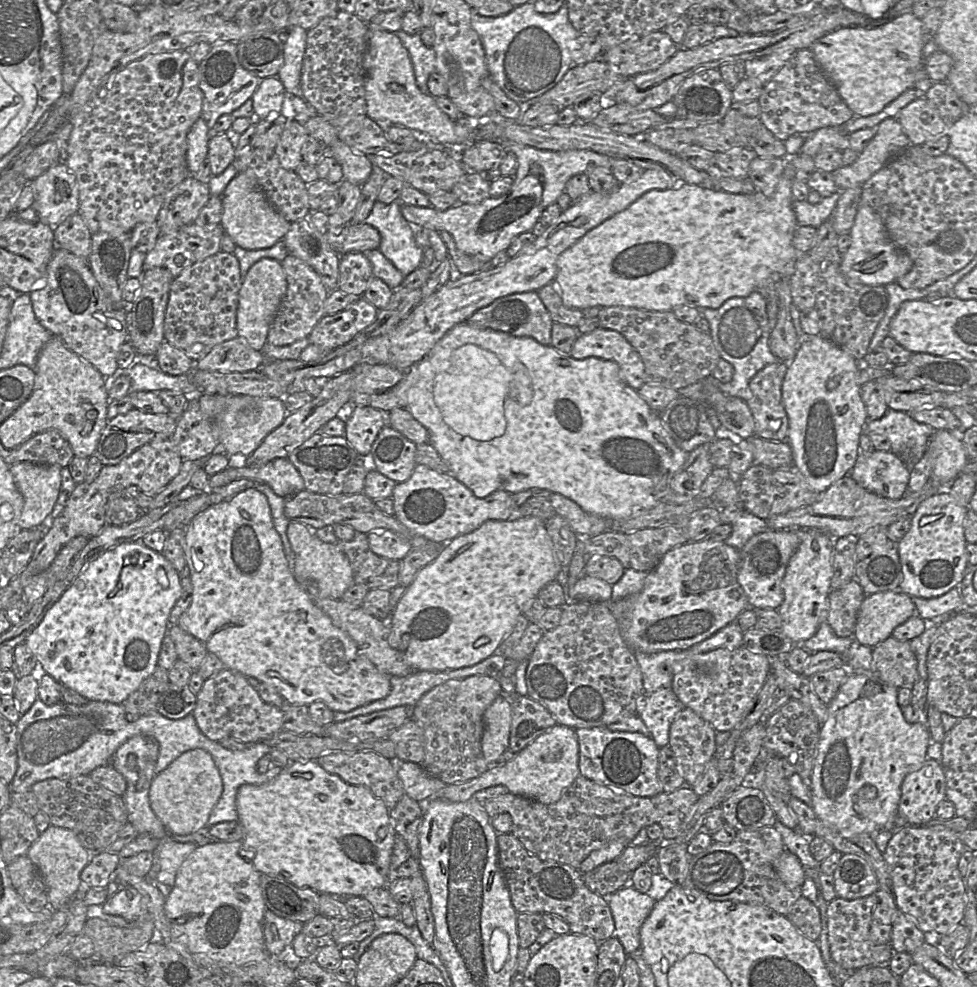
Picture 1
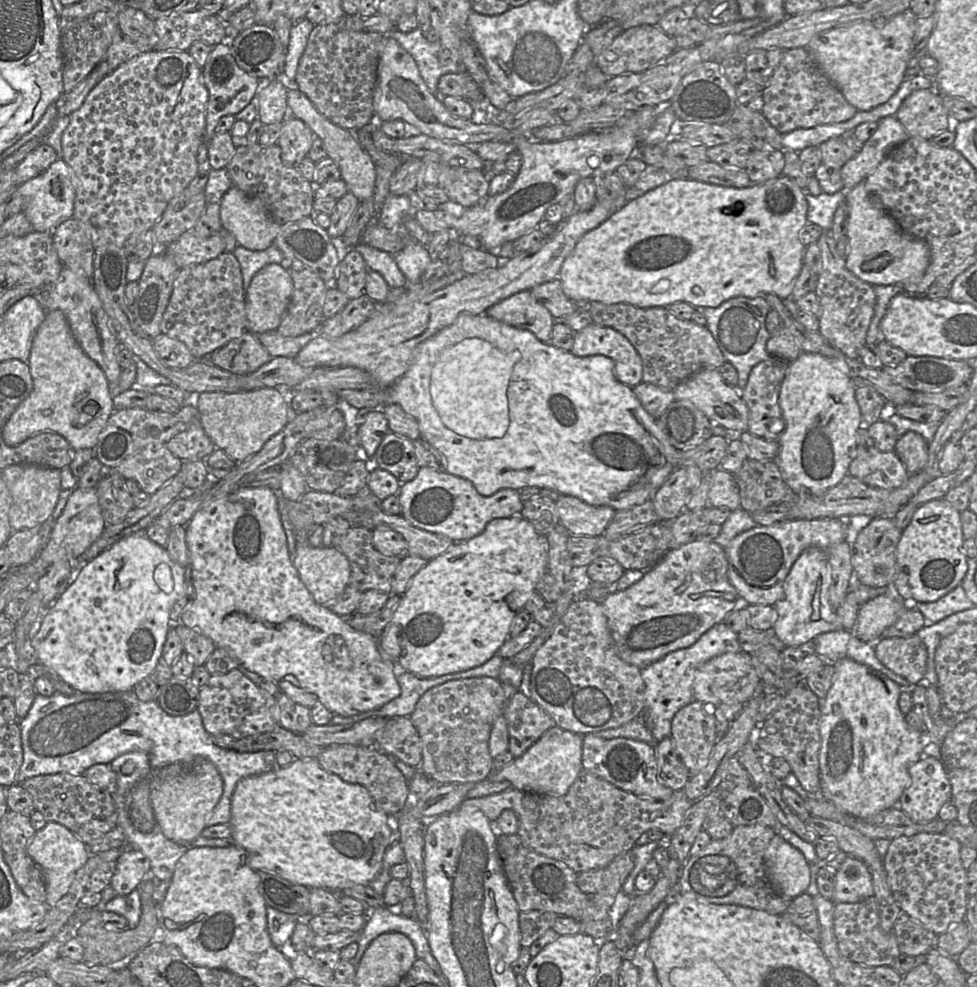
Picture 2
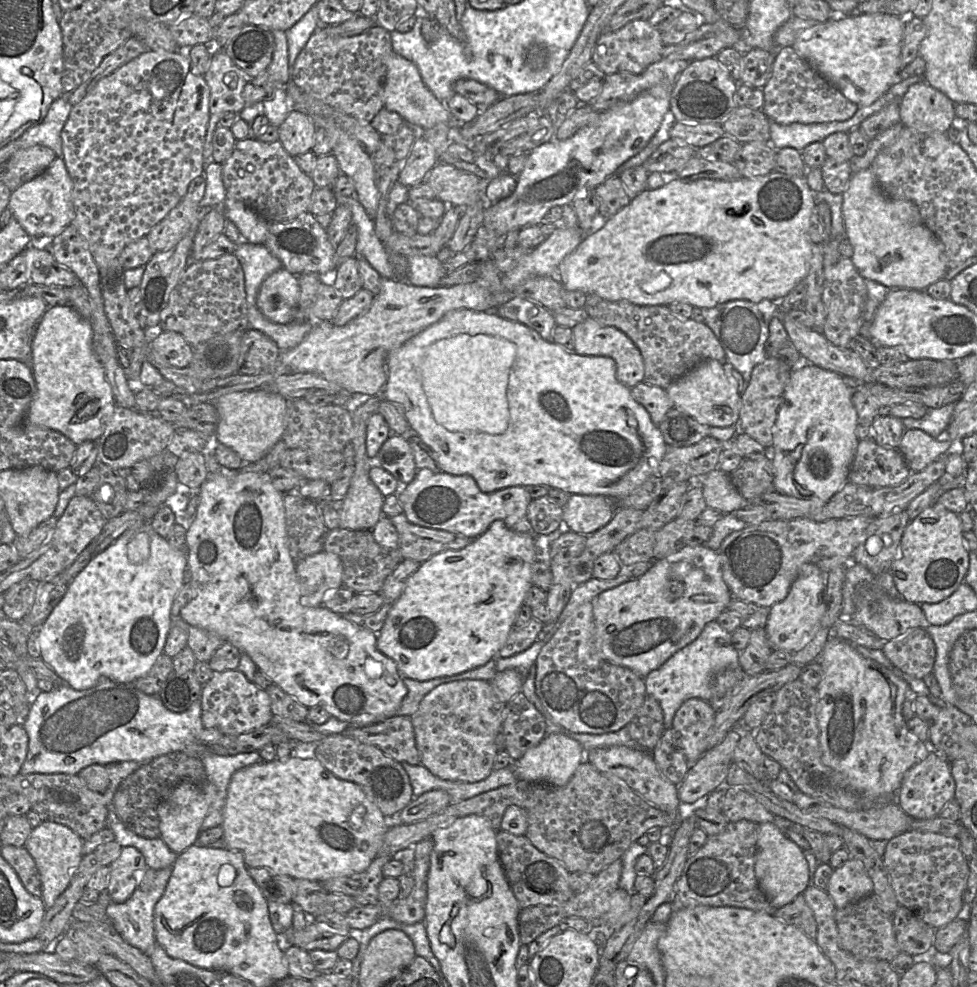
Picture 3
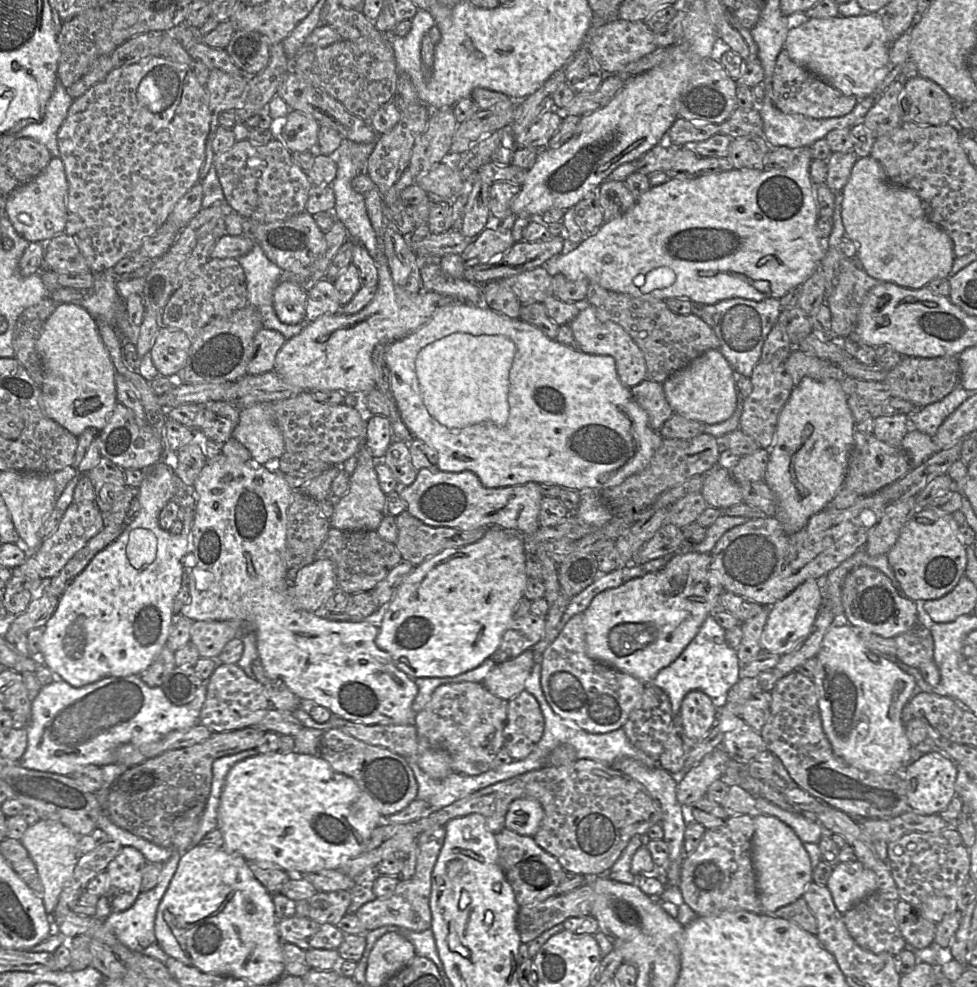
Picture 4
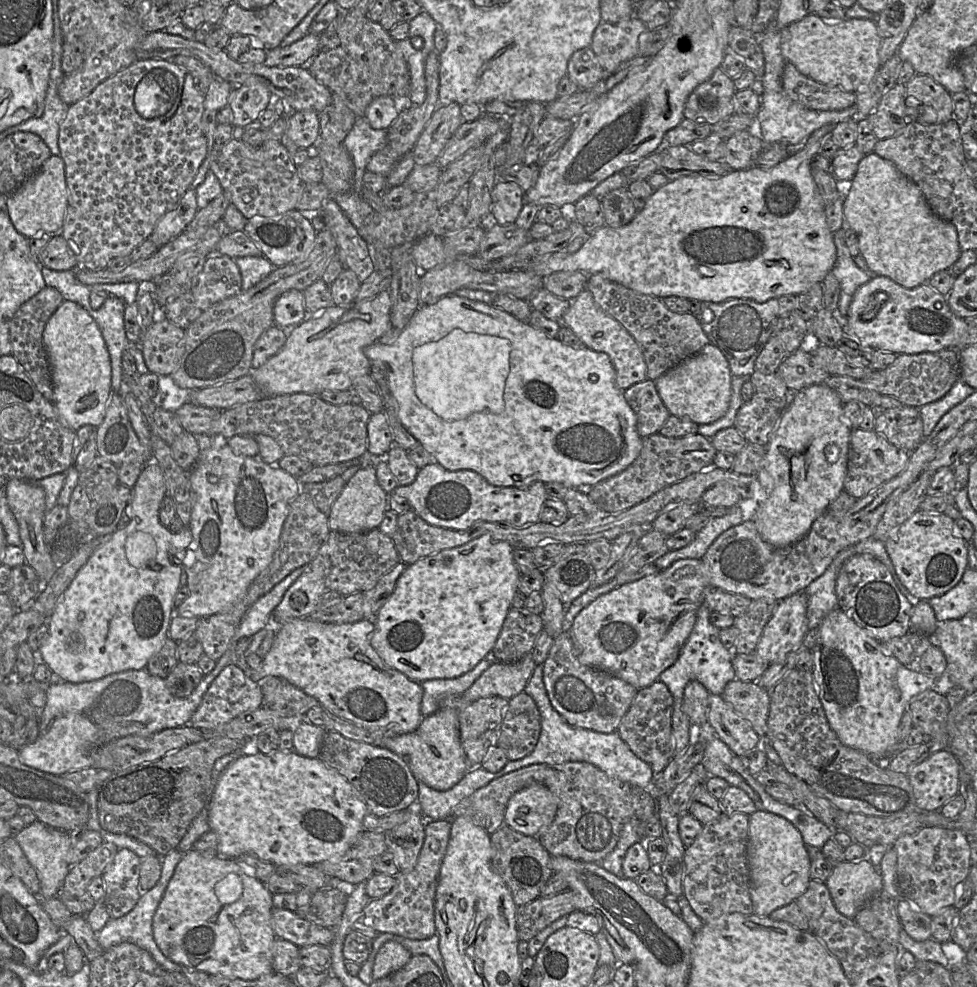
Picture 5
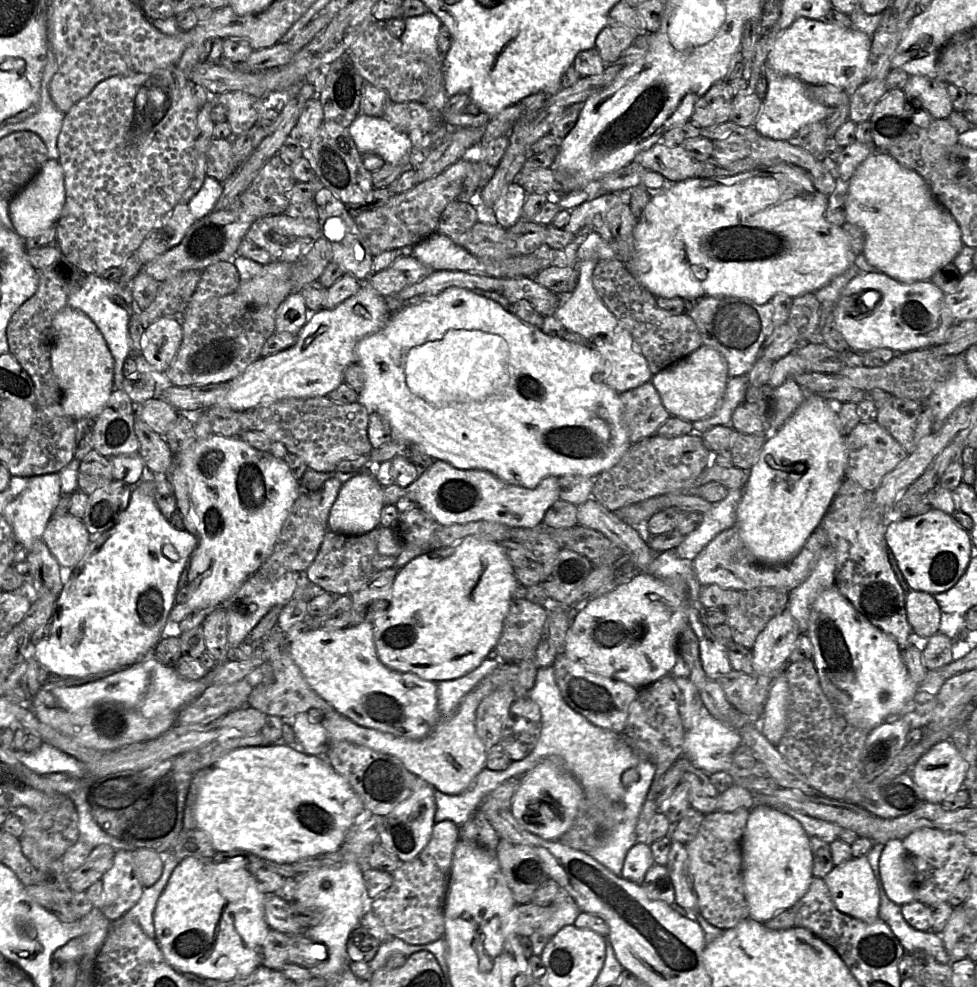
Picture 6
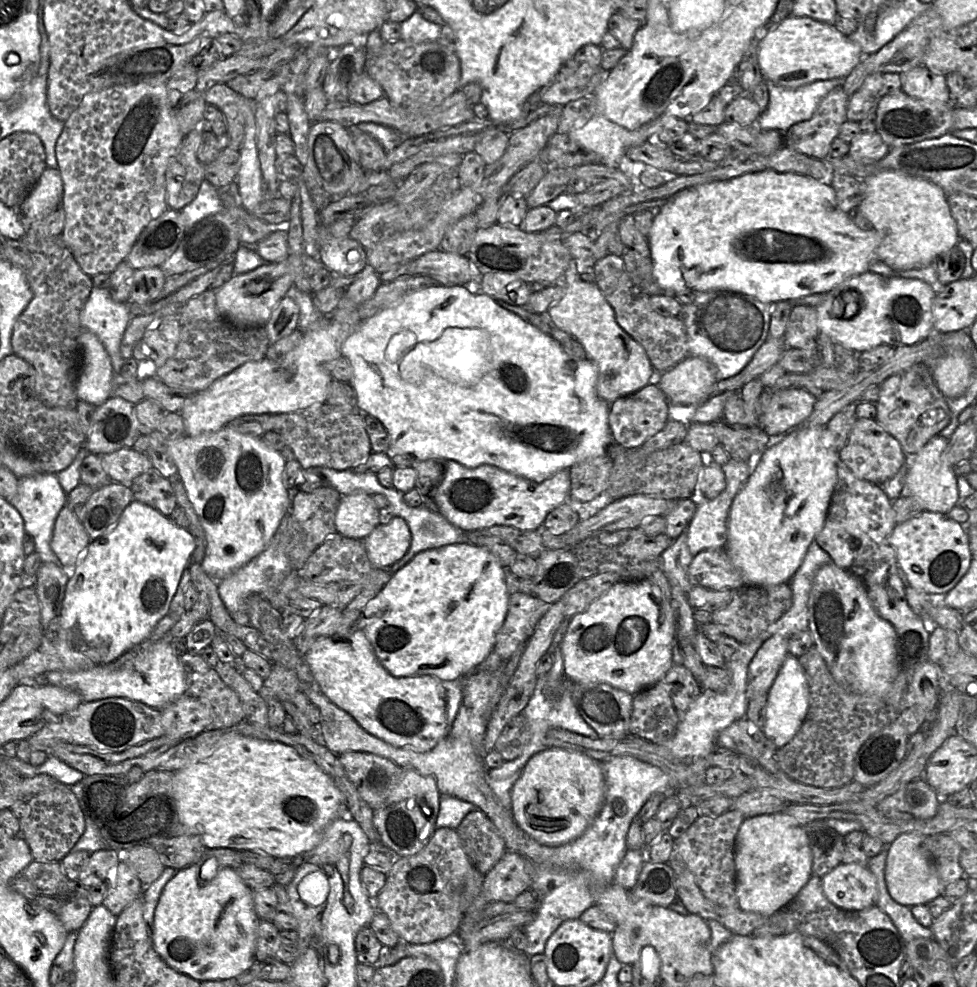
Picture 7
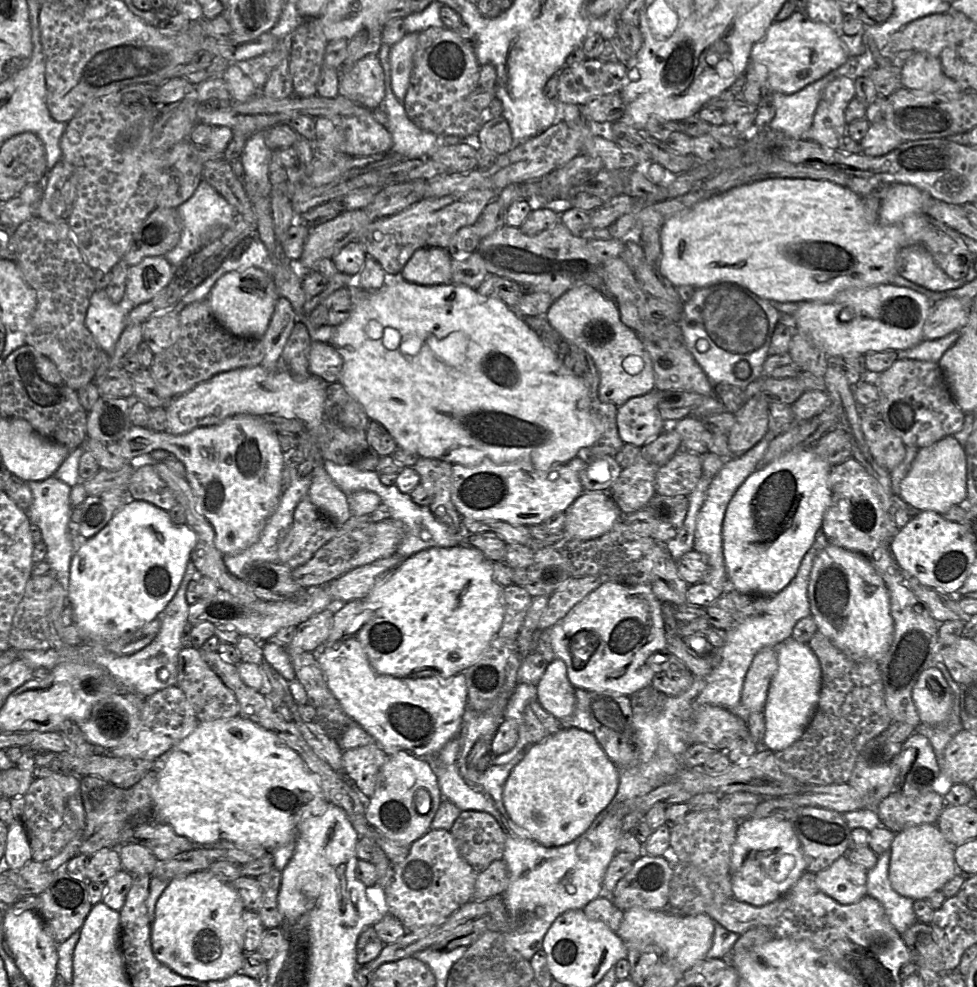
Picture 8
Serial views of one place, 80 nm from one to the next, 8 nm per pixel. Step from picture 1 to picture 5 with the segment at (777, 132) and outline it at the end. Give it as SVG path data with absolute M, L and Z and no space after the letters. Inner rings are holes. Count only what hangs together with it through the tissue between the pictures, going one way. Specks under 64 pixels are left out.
M788 61L785 62L782 84L791 100L812 110L843 110L856 102L855 93L816 82Z

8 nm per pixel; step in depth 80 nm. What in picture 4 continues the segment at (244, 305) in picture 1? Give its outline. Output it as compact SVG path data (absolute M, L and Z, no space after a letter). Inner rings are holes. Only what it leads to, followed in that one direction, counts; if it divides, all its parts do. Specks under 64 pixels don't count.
M280 281L273 292L273 306L284 324L297 324L305 317L307 291L289 281Z

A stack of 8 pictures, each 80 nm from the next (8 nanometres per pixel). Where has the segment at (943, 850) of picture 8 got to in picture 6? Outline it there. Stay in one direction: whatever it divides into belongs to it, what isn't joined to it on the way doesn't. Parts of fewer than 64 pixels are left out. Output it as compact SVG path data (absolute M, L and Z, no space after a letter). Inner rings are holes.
M893 839L886 843L879 869L883 887L890 900L900 906L916 901L915 875L902 840Z

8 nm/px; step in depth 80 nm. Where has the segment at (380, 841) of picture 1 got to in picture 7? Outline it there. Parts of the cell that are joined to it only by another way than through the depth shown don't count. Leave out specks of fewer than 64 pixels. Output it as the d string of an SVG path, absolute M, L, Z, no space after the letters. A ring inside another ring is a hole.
M234 731L225 733L210 749L200 749L193 760L175 771L172 779L172 793L181 825L190 833L199 836L206 848L230 848L239 851L252 850L266 853L275 858L299 857L319 844L325 828L335 818L352 819L352 815L346 807L343 794L332 778L313 760L302 756L294 747L281 742L246 737Z

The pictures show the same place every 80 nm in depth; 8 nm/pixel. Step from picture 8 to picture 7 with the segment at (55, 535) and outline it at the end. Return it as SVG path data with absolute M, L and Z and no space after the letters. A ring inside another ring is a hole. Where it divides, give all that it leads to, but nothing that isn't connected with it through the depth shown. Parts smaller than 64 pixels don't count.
M38 473L19 478L17 494L8 501L21 514L26 536L33 538L35 552L39 554L42 561L59 564L59 560L53 552L50 542L56 517L59 511L66 505L67 493L63 490L56 474L57 473Z

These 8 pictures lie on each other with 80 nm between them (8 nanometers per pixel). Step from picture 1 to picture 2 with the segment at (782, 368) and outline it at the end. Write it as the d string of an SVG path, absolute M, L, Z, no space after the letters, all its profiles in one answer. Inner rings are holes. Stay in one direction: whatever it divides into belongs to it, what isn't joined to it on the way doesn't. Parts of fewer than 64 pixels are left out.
M770 355L750 372L747 385L740 392L749 411L749 433L769 441L779 441L784 429L773 433L769 426L773 420L782 418L779 397L788 368L788 361Z

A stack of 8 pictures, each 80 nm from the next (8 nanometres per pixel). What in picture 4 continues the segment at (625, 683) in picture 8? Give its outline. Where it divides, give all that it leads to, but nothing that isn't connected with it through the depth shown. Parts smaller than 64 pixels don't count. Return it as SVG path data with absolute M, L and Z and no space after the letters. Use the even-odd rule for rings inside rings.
M689 551L676 554L661 570L647 572L616 588L604 590L593 598L583 612L587 654L591 659L628 673L649 685L657 673L675 661L696 636L704 620L717 608L723 591L713 570L710 553Z

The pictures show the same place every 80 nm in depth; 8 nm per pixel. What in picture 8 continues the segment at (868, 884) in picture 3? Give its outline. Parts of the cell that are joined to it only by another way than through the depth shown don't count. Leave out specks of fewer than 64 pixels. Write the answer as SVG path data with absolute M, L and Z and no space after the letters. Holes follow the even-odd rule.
M846 856L839 857L828 868L815 874L819 890L842 905L853 904L867 895L867 871L853 864Z

